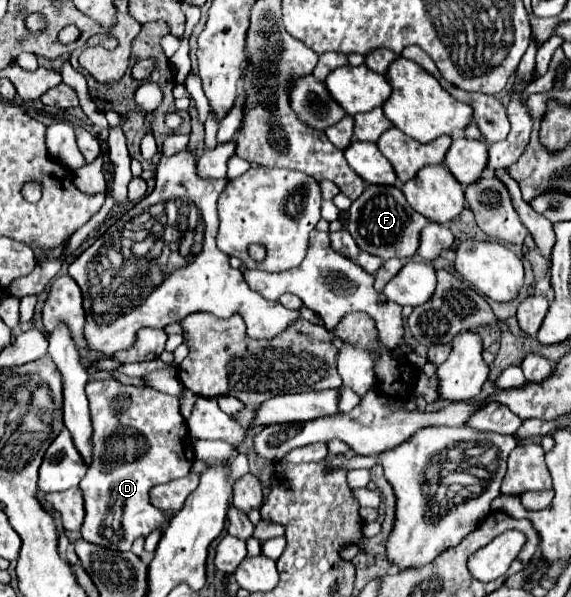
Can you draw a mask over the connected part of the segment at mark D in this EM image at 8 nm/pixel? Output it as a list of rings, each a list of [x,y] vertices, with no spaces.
[[[105,379],[105,381],[89,381],[85,393],[89,399],[93,419],[95,459],[79,485],[85,497],[85,511],[87,511],[81,535],[85,541],[93,545],[101,545],[115,551],[131,551],[131,545],[137,537],[147,537],[155,527],[165,527],[167,523],[165,513],[155,509],[149,501],[151,487],[185,477],[191,471],[195,455],[193,449],[189,451],[187,423],[179,413],[177,397],[159,393],[149,387],[133,387],[115,379]]]

